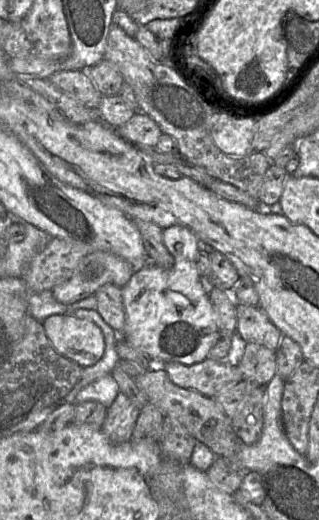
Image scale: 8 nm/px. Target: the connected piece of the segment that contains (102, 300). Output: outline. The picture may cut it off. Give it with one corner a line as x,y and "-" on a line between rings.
108,283
101,286
94,294
97,300
96,310
103,320
120,335
125,326
122,288

